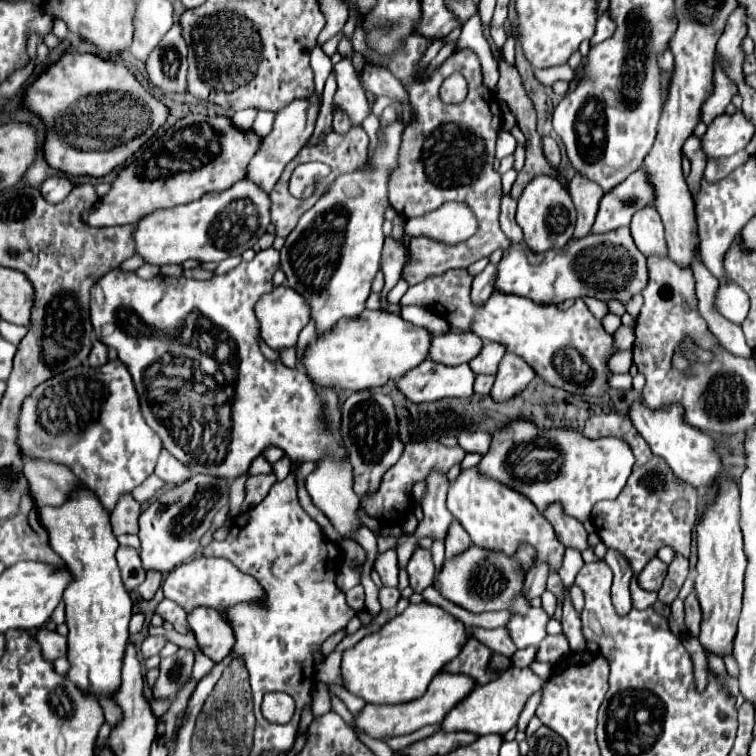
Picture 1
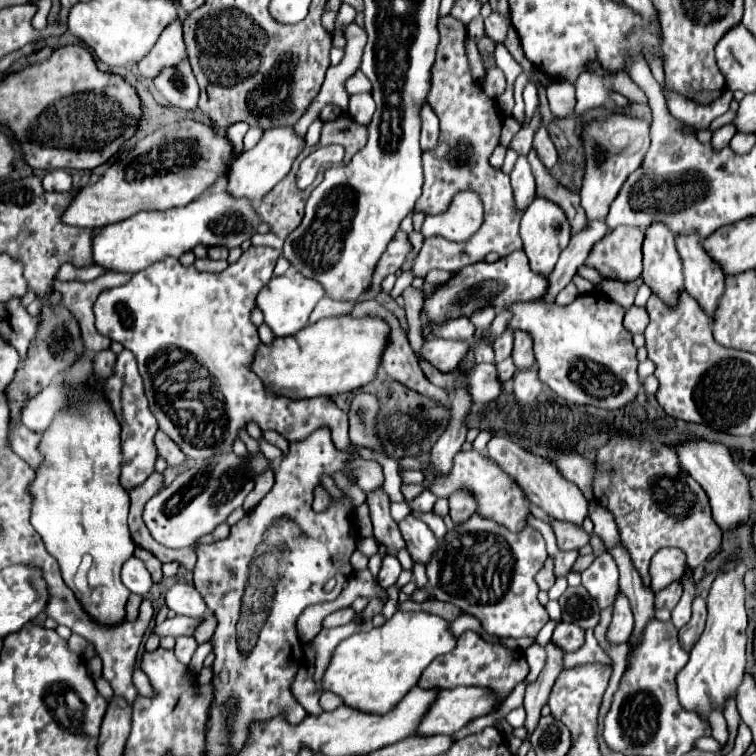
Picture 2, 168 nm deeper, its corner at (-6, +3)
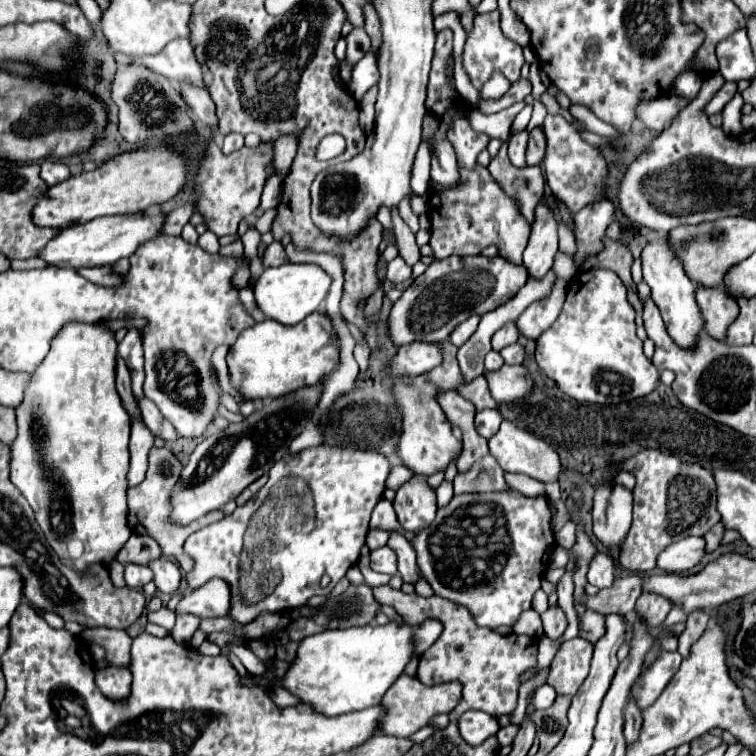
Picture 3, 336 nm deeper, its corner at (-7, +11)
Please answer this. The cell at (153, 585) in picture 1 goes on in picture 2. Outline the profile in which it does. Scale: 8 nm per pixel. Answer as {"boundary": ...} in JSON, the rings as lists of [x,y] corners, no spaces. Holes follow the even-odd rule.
{"boundary":[[[135,548],[135,556],[139,556],[143,562],[145,562],[145,566],[147,566],[147,570],[149,570],[149,574],[151,574],[151,578],[153,578],[153,582],[155,584],[159,584],[161,580],[163,580],[163,572],[161,572],[161,560],[157,560],[151,552],[147,552],[147,550],[143,550],[143,548]]]}

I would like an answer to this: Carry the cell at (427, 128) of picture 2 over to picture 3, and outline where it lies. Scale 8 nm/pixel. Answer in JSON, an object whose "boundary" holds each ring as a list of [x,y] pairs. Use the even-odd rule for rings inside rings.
{"boundary":[[[448,140],[436,144],[432,156],[432,180],[444,184],[444,188],[454,188],[460,182],[456,152]]]}

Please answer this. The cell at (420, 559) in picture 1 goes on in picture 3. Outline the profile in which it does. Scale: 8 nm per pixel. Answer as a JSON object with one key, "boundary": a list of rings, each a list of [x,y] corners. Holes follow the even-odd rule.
{"boundary":[[[412,476],[396,490],[394,510],[398,522],[408,532],[418,532],[432,524],[436,516],[436,492],[434,488],[420,476]]]}

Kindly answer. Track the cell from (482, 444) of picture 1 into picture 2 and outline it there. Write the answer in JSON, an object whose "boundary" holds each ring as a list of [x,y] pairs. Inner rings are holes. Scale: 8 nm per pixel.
{"boundary":[[[493,436],[487,444],[487,456],[491,456],[491,460],[495,460],[509,476],[515,478],[515,482],[521,484],[521,488],[527,492],[527,498],[539,506],[545,514],[549,514],[555,520],[561,522],[571,522],[575,526],[581,526],[585,516],[587,516],[587,500],[583,500],[583,494],[579,492],[579,488],[575,484],[571,484],[569,480],[565,480],[559,470],[555,468],[553,462],[549,462],[547,458],[535,456],[531,452],[525,452],[521,446],[517,446],[515,442],[511,442],[509,438],[503,436]]]}

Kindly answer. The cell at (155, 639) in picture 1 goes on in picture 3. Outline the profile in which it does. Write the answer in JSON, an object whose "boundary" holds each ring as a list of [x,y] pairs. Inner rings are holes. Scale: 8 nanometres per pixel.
{"boundary":[[[212,578],[200,588],[186,594],[176,612],[190,612],[200,618],[228,616],[230,612],[230,586],[222,578]]]}

